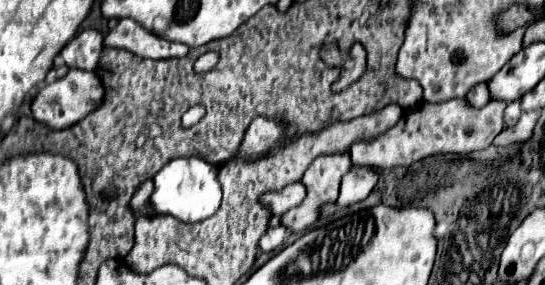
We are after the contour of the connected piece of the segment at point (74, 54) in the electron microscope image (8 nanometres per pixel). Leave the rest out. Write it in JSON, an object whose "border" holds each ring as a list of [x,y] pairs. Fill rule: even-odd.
{"border":[[[81,30],[75,34],[69,44],[61,50],[61,58],[69,68],[79,68],[79,70],[95,70],[97,60],[103,50],[103,34],[97,30]]]}

